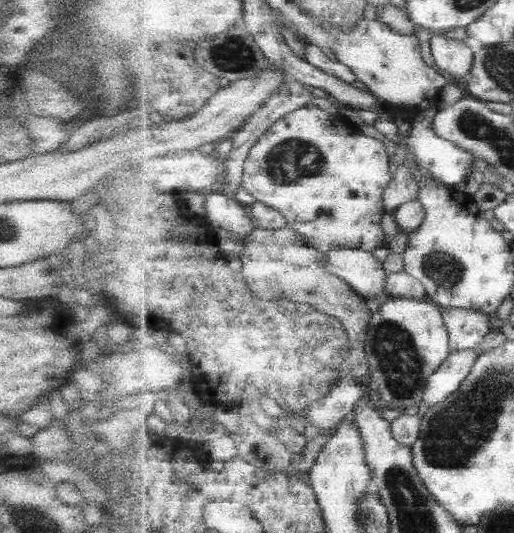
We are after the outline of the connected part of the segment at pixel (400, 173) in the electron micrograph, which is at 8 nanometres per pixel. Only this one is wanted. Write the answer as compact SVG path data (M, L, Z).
M402 165L394 169L393 178L384 190L384 208L386 212L393 215L400 206L418 200L419 181L412 176L414 168Z

